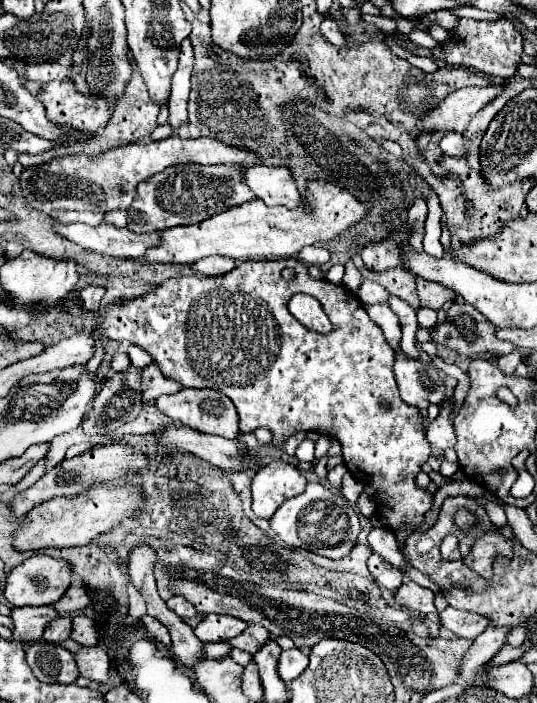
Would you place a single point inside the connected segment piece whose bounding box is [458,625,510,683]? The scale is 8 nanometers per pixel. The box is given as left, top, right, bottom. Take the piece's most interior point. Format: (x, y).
(489, 642)

